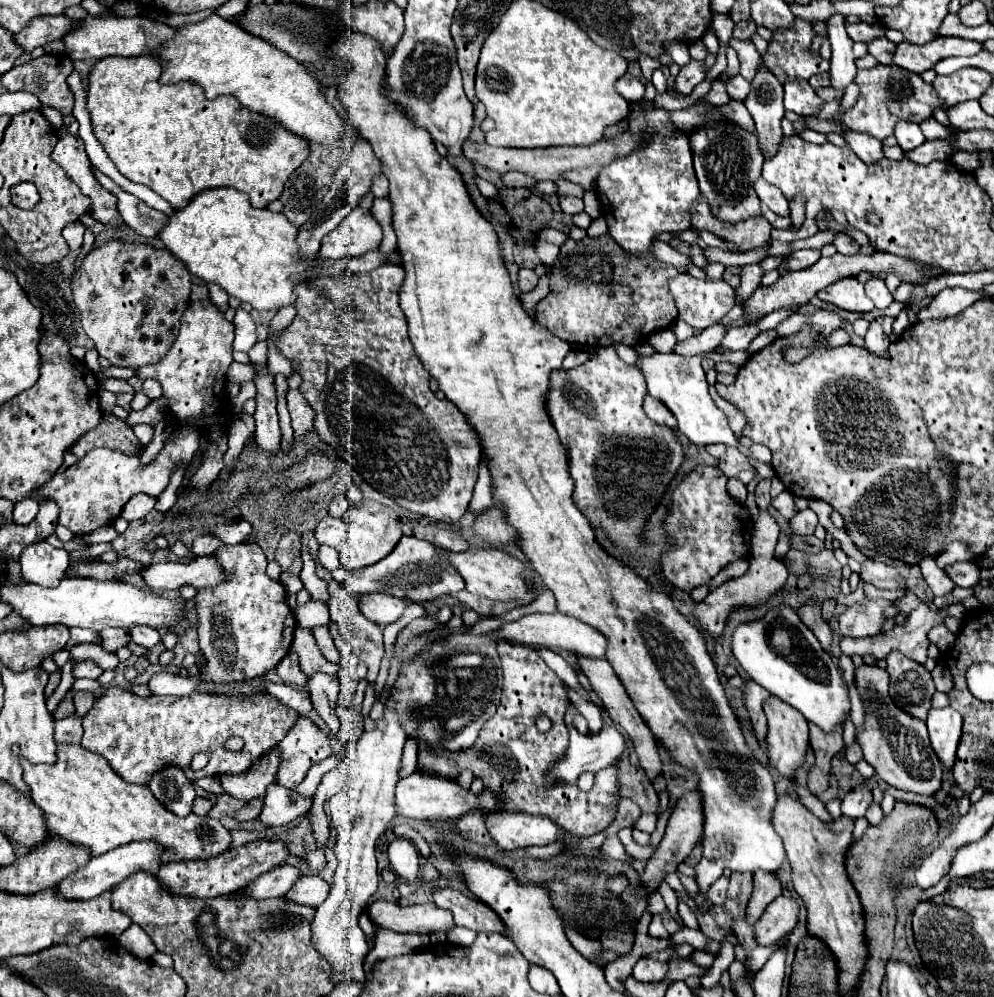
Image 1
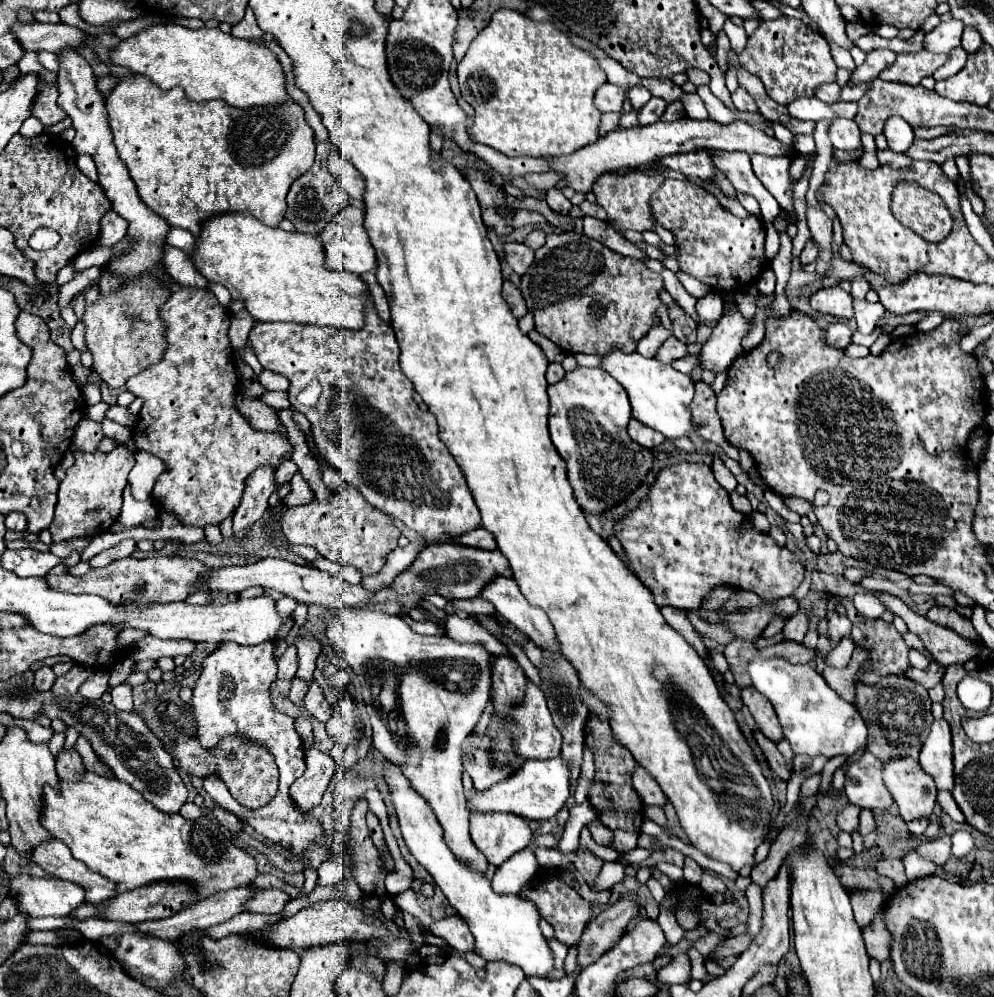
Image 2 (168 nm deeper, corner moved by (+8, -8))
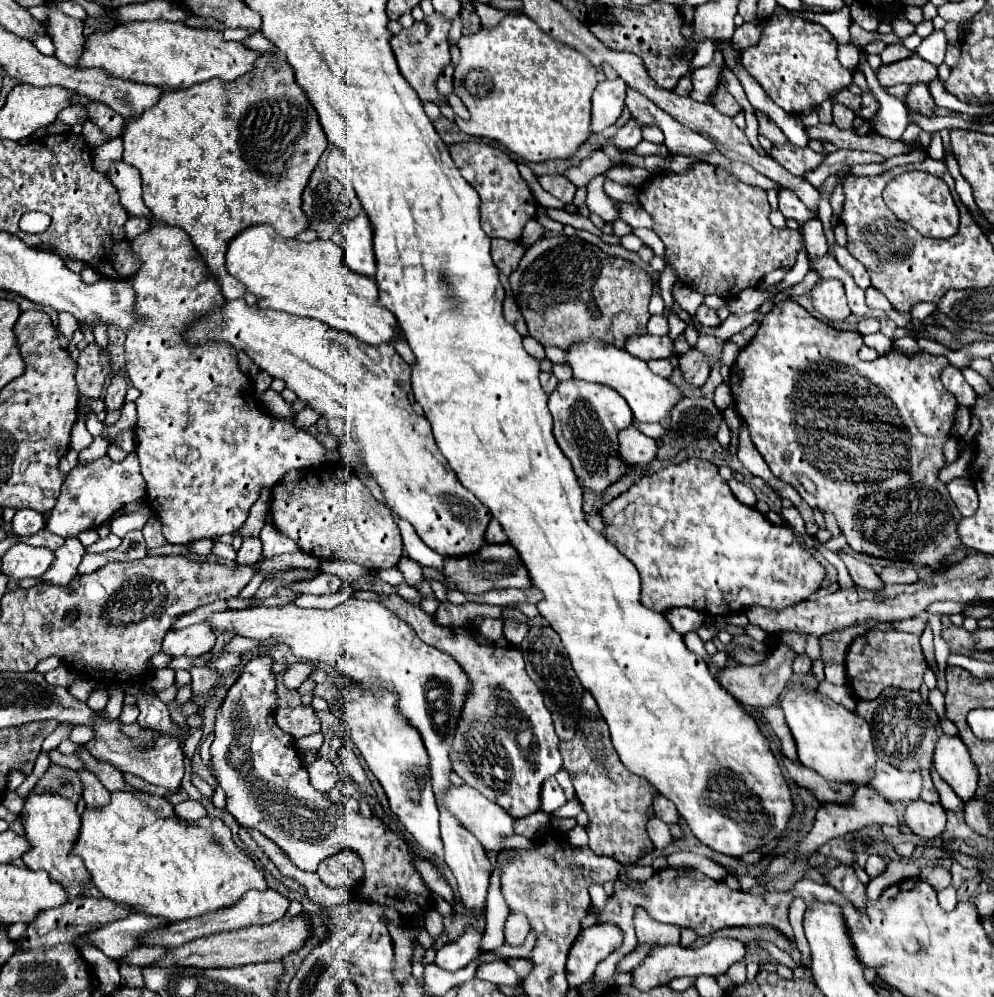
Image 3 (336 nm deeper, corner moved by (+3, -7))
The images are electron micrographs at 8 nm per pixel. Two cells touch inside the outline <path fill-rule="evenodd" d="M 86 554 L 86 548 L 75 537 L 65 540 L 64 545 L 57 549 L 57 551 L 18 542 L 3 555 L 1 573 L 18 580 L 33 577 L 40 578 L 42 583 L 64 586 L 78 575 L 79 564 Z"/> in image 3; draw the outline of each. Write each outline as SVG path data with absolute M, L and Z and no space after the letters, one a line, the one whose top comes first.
M71 537L54 554L52 568L41 576L40 581L50 585L67 585L78 575L79 564L87 554L86 548L78 538Z
M18 542L3 555L1 573L18 580L41 578L52 568L53 561L55 554L51 549Z

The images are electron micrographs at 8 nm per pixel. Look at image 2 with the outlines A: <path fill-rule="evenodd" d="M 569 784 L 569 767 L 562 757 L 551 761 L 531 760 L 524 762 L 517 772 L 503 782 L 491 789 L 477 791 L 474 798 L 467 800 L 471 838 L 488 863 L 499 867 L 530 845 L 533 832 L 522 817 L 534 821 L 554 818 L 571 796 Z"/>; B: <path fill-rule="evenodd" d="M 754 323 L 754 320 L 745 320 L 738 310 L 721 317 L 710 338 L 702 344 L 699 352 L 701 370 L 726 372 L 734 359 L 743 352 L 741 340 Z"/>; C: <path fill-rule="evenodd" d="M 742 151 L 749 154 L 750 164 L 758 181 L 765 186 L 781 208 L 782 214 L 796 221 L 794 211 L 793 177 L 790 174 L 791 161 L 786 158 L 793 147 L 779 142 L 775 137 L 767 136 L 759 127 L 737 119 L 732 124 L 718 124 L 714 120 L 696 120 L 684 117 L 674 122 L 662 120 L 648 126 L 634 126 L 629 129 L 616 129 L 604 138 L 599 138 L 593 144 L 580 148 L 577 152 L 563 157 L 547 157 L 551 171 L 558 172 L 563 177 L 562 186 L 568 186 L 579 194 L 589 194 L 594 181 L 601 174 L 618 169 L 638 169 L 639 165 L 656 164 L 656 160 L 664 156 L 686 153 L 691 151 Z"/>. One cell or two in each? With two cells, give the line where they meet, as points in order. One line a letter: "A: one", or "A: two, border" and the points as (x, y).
A: two, border (469, 811), (472, 809), (479, 811), (508, 811), (521, 817)
B: one
C: two, border (750, 155), (757, 152), (768, 156), (785, 157)

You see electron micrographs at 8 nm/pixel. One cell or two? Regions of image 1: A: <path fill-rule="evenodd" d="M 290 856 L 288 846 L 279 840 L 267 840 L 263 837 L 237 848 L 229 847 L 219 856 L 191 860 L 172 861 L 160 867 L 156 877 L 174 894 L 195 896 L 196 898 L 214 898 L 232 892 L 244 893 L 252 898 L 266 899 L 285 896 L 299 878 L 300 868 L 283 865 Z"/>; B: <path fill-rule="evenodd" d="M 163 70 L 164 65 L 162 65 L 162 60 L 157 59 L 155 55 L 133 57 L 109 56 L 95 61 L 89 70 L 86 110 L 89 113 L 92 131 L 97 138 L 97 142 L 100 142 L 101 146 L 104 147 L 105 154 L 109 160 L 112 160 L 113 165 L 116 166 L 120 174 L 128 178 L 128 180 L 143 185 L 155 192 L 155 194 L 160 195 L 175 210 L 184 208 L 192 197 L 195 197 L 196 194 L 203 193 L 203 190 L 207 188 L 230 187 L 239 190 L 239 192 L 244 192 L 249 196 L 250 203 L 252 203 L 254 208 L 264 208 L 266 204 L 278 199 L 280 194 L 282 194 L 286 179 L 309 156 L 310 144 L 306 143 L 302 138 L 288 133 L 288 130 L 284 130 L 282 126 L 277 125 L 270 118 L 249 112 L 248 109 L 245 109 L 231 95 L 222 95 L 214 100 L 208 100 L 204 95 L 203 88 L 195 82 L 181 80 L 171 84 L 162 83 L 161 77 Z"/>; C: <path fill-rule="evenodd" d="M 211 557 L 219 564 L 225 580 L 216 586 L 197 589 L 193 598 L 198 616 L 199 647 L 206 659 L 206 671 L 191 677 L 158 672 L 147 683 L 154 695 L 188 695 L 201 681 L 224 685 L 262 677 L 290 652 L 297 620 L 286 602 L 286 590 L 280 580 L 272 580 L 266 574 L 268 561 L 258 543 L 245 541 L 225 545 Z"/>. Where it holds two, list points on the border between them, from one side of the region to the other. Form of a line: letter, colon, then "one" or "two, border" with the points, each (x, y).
A: two, border (282, 865), (277, 865), (263, 873), (252, 880), (241, 891)
B: one
C: one

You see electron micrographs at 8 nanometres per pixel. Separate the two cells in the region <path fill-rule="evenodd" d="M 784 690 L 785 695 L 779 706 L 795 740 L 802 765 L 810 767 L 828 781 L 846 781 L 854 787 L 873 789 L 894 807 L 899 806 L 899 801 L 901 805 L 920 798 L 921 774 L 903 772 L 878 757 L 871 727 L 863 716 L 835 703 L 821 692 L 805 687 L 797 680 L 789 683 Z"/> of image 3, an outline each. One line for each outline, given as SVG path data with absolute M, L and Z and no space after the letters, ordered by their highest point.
M797 680L789 683L784 690L785 695L779 706L795 740L801 764L810 767L828 781L846 781L854 787L865 787L873 778L878 756L869 723L855 710L846 709Z
M876 757L876 765L873 768L872 780L866 784L866 788L880 794L892 806L899 806L905 802L920 798L922 791L922 777L919 773L903 772Z

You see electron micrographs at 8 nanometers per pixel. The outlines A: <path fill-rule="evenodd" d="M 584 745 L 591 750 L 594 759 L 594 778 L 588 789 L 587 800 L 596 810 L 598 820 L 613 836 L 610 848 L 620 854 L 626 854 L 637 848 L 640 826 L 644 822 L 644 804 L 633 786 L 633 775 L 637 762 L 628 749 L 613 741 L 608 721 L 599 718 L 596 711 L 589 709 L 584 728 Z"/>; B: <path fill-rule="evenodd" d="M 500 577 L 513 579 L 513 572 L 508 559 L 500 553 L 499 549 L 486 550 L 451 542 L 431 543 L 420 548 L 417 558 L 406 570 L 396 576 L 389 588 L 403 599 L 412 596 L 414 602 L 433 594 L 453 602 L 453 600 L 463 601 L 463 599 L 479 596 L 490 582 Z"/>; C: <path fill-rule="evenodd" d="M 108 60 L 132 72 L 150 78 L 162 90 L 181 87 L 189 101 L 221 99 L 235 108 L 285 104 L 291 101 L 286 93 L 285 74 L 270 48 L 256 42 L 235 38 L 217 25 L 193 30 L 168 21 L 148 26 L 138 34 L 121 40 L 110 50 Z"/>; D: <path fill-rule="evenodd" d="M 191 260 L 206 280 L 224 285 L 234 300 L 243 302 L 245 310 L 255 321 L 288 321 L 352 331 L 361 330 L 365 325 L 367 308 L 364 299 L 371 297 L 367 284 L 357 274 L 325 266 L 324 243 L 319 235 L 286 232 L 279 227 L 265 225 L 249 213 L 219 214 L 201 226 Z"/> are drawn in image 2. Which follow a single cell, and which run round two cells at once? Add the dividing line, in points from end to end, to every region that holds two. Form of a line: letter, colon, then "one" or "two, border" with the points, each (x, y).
A: one
B: one
C: one
D: one

